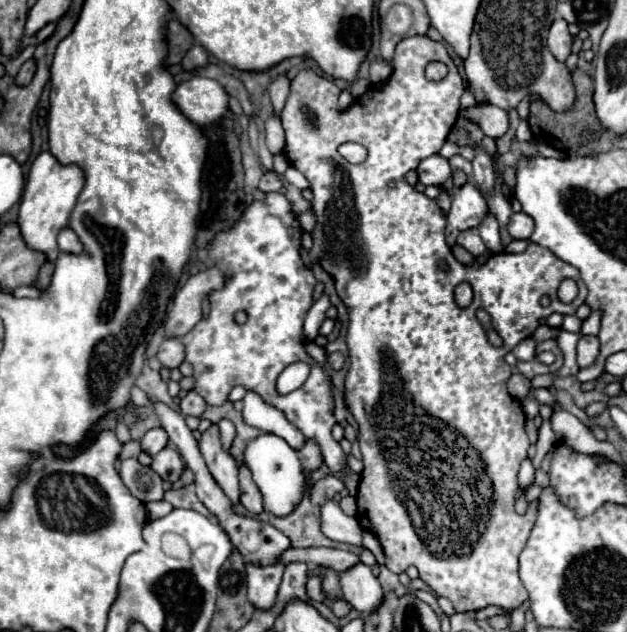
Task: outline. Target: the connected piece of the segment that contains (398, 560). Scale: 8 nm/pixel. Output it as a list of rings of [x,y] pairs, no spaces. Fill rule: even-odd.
[[[415,35],[415,37],[405,37],[397,43],[395,47],[395,55],[393,55],[393,73],[389,75],[389,79],[377,87],[371,85],[359,99],[355,99],[353,105],[349,105],[347,109],[339,109],[339,93],[341,89],[327,77],[317,75],[313,69],[303,69],[297,73],[297,77],[291,81],[291,93],[285,101],[285,107],[281,111],[281,125],[285,129],[285,149],[283,155],[287,157],[289,165],[293,165],[297,171],[301,171],[307,181],[309,181],[309,189],[313,191],[315,199],[313,199],[313,213],[317,219],[317,227],[313,231],[313,249],[311,255],[317,257],[321,261],[321,265],[325,267],[325,271],[329,271],[335,279],[335,287],[339,297],[343,299],[347,311],[349,311],[349,327],[347,327],[347,345],[349,345],[349,359],[351,359],[351,367],[349,373],[345,377],[345,403],[349,407],[349,411],[353,413],[353,417],[359,423],[359,445],[361,445],[361,453],[363,453],[363,473],[361,473],[361,483],[357,489],[357,521],[365,531],[371,531],[385,553],[385,565],[393,571],[393,573],[403,573],[409,565],[415,565],[419,569],[419,577],[431,587],[431,591],[435,591],[441,597],[447,597],[455,611],[459,613],[467,613],[467,611],[479,611],[483,607],[495,605],[501,607],[503,611],[513,611],[517,609],[525,599],[527,599],[527,591],[519,579],[519,553],[523,551],[527,539],[529,539],[529,531],[537,519],[537,511],[539,511],[539,499],[535,503],[529,503],[529,509],[525,515],[517,515],[513,509],[515,503],[515,493],[517,493],[517,471],[523,459],[527,459],[527,451],[529,451],[529,437],[525,433],[525,413],[521,403],[517,403],[515,397],[511,397],[509,401],[509,391],[507,391],[507,379],[511,377],[511,367],[503,361],[505,353],[509,353],[519,341],[527,339],[533,335],[533,331],[541,325],[543,319],[547,319],[551,313],[559,311],[561,315],[573,315],[577,311],[577,307],[581,303],[585,303],[587,297],[587,287],[579,277],[579,271],[575,267],[571,267],[569,263],[561,261],[559,257],[555,257],[549,249],[537,245],[537,243],[529,243],[527,249],[523,253],[493,253],[491,257],[485,259],[485,263],[473,261],[471,265],[463,265],[459,263],[453,253],[451,247],[445,241],[445,233],[443,233],[443,215],[439,213],[437,205],[433,199],[425,197],[423,193],[415,191],[415,187],[403,183],[403,175],[409,169],[415,169],[421,159],[431,157],[435,153],[439,153],[439,149],[443,147],[443,143],[447,141],[449,131],[453,129],[457,115],[459,115],[459,99],[465,91],[463,79],[453,63],[453,59],[449,57],[447,49],[443,47],[443,43],[431,41],[427,35]],[[429,61],[443,61],[445,65],[449,65],[449,73],[443,81],[435,83],[425,79],[425,65]],[[347,141],[355,141],[361,143],[363,147],[367,147],[369,155],[363,163],[359,165],[351,165],[347,163],[339,153],[337,147],[341,143]],[[395,179],[395,187],[389,187],[389,181]],[[441,261],[449,263],[449,271],[441,271],[437,265]],[[563,279],[575,279],[579,285],[579,295],[575,297],[573,303],[561,303],[557,297],[557,287]],[[459,283],[471,283],[475,299],[469,307],[459,309],[455,299],[453,299],[453,289]],[[543,295],[551,297],[551,305],[549,307],[541,307],[539,299]],[[483,307],[491,319],[493,319],[493,327],[495,331],[503,337],[503,347],[493,347],[487,339],[485,329],[481,327],[475,311]]]

